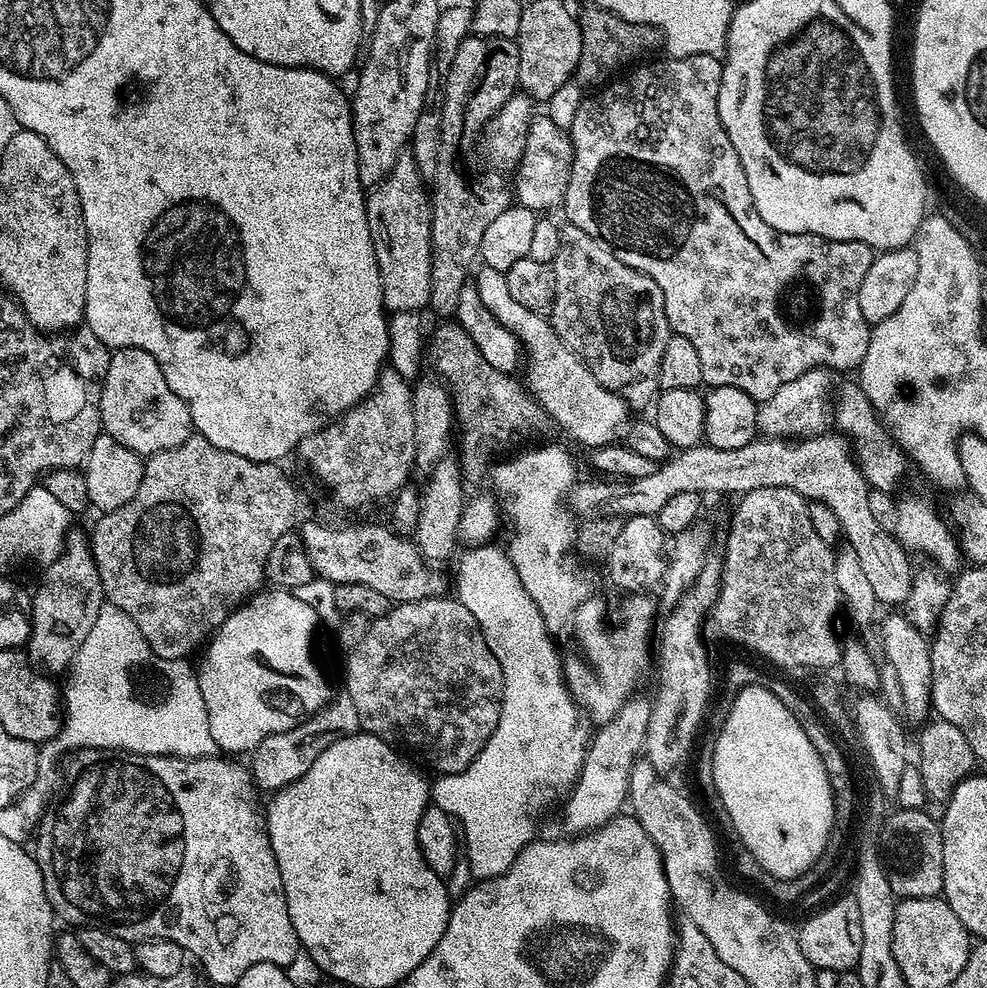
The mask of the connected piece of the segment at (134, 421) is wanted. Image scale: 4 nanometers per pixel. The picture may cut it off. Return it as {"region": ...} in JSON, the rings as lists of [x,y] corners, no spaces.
{"region":[[[120,346],[117,349],[112,352],[102,386],[100,422],[103,431],[110,438],[122,442],[122,446],[137,452],[141,458],[182,446],[182,442],[194,434],[186,402],[170,390],[158,362],[150,353],[141,348]]]}

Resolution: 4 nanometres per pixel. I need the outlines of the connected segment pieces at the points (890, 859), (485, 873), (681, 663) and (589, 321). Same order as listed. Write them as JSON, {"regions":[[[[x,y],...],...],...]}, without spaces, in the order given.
{"regions":[[[[897,807],[895,811],[883,817],[884,825],[878,832],[880,859],[890,890],[900,900],[939,897],[944,890],[946,859],[942,854],[940,821],[930,818],[924,808]]],[[[489,542],[486,544],[478,544],[472,547],[469,547],[467,549],[468,553],[465,554],[464,557],[461,558],[460,560],[460,565],[457,566],[456,568],[456,584],[454,580],[454,596],[455,599],[460,601],[460,604],[462,606],[466,606],[466,610],[470,610],[470,614],[474,614],[474,618],[478,622],[478,626],[482,630],[482,634],[484,635],[484,641],[486,642],[486,646],[490,646],[490,650],[494,654],[494,658],[498,660],[498,666],[502,670],[502,678],[504,679],[504,701],[501,702],[500,704],[500,717],[498,718],[498,726],[494,730],[494,734],[491,736],[491,738],[488,739],[488,745],[489,747],[486,747],[480,751],[480,753],[477,754],[477,756],[474,758],[474,762],[470,762],[470,766],[466,766],[466,770],[462,770],[458,775],[456,776],[446,776],[446,775],[441,775],[439,778],[436,778],[436,781],[433,779],[430,784],[430,800],[433,805],[439,811],[444,812],[446,815],[452,817],[453,821],[458,825],[459,831],[462,833],[462,848],[464,851],[464,848],[466,851],[468,851],[468,868],[470,871],[473,872],[474,875],[480,876],[476,877],[479,878],[481,881],[485,880],[491,880],[493,876],[500,876],[502,873],[504,873],[510,865],[514,862],[514,858],[518,858],[518,854],[520,851],[525,848],[526,845],[531,844],[532,841],[534,840],[531,832],[532,832],[532,822],[535,819],[535,814],[537,811],[539,811],[539,807],[543,803],[547,803],[548,800],[552,798],[552,796],[555,796],[556,791],[559,791],[559,787],[561,786],[566,786],[567,788],[571,789],[573,785],[575,785],[577,781],[577,777],[579,776],[581,772],[581,768],[584,764],[584,758],[585,758],[585,751],[588,748],[590,744],[590,732],[587,732],[586,729],[583,728],[582,725],[580,724],[552,724],[552,720],[548,716],[532,716],[532,708],[568,708],[568,707],[573,707],[574,701],[572,698],[571,692],[568,690],[568,685],[566,683],[566,676],[565,673],[562,671],[562,664],[560,668],[560,656],[558,653],[556,653],[556,648],[554,645],[552,645],[552,640],[553,637],[550,635],[548,628],[546,625],[544,625],[544,619],[542,618],[542,614],[538,610],[538,606],[535,604],[535,602],[530,598],[530,594],[526,594],[526,586],[522,586],[522,578],[518,578],[518,572],[514,570],[514,566],[510,562],[507,553],[505,552],[505,549],[503,547],[500,548],[495,548],[495,543]]],[[[681,607],[673,611],[664,624],[660,640],[660,697],[652,704],[649,728],[646,730],[643,755],[648,755],[648,764],[653,773],[668,774],[688,756],[692,743],[696,740],[696,727],[705,723],[709,711],[708,699],[712,696],[712,668],[708,665],[708,652],[704,649],[704,640],[700,637],[700,620],[690,609]]],[[[564,226],[564,229],[560,232],[560,249],[556,252],[556,260],[554,259],[554,271],[556,274],[556,301],[550,313],[554,330],[575,350],[576,355],[592,371],[594,378],[598,378],[598,382],[602,382],[602,386],[606,386],[606,390],[610,390],[614,394],[621,396],[629,409],[636,410],[636,408],[644,408],[647,404],[649,407],[661,391],[658,370],[662,362],[662,350],[666,350],[666,342],[670,335],[666,314],[664,313],[664,295],[658,286],[658,282],[654,282],[654,278],[650,278],[646,274],[642,274],[638,270],[634,270],[622,263],[612,253],[612,249],[599,236],[591,236],[590,234],[586,234],[586,230],[571,226]]]]}

